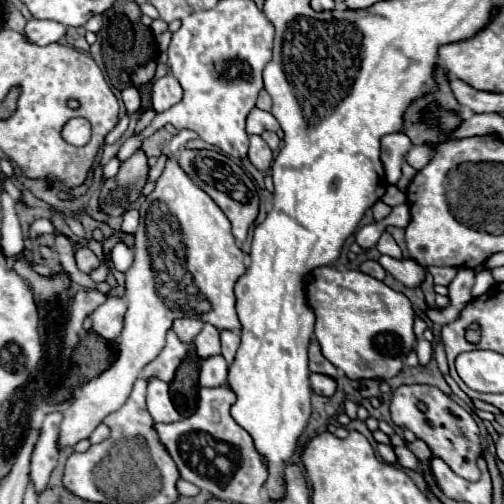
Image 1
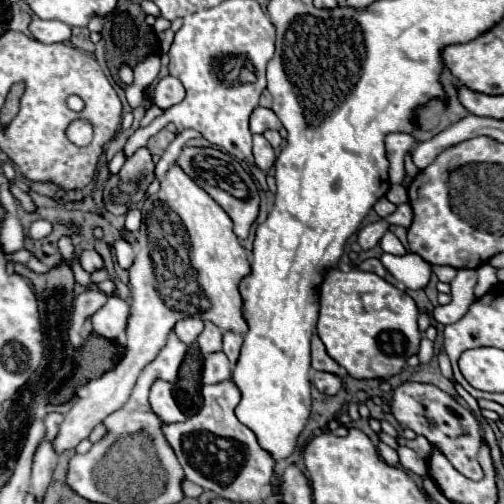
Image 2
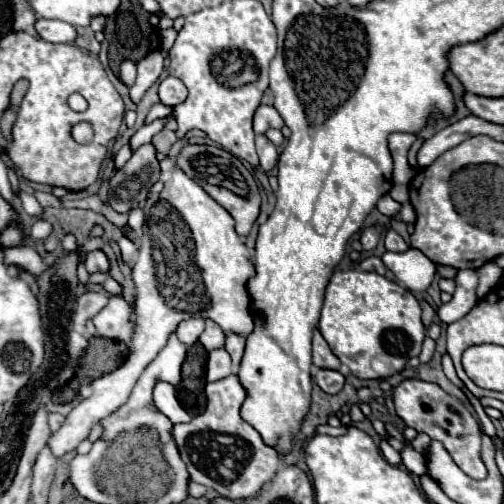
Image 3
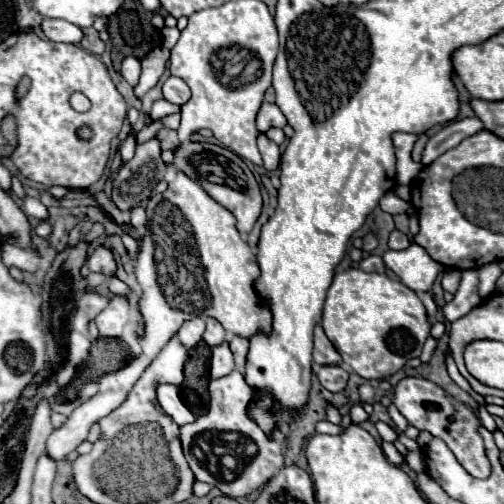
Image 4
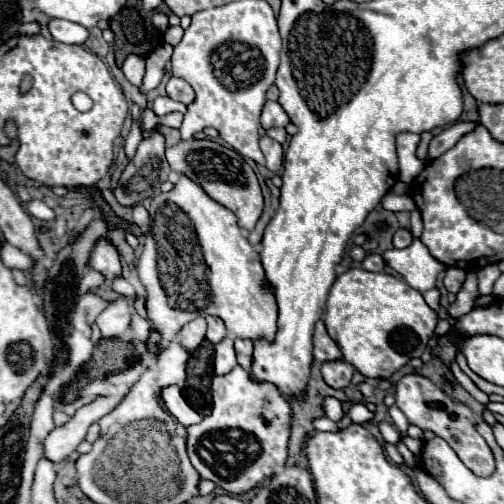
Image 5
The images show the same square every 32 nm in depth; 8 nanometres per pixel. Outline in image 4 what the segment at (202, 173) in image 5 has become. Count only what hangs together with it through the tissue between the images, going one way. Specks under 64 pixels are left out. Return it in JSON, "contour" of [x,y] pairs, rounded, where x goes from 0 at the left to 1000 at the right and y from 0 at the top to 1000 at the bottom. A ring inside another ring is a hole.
{"contour":[[[365,282],[353,298],[321,302],[321,313],[329,321],[341,321],[349,337],[365,341],[373,353],[393,361],[433,405],[440,405],[448,417],[456,417],[468,433],[468,452],[480,464],[492,464],[504,448],[504,440],[516,429],[520,417],[520,389],[512,361],[496,333],[484,325],[476,310],[456,302],[444,290],[433,286],[409,286],[409,282]]]}

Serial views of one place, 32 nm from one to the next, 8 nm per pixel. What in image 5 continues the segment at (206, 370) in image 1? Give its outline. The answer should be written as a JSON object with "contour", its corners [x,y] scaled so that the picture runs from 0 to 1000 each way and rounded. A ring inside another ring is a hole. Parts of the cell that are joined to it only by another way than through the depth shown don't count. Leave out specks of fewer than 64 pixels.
{"contour":[[[444,671],[437,683],[425,687],[425,742],[440,746],[452,742],[468,726],[468,702],[460,690],[460,675]]]}

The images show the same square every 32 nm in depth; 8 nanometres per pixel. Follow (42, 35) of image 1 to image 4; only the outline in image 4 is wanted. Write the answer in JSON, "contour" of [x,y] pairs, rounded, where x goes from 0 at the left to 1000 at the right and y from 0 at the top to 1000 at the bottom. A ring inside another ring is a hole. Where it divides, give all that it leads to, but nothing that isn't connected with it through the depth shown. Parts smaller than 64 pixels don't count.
{"contour":[[[83,40],[79,60],[87,71],[103,83],[131,83],[131,87],[155,87],[163,79],[163,60],[131,40]]]}

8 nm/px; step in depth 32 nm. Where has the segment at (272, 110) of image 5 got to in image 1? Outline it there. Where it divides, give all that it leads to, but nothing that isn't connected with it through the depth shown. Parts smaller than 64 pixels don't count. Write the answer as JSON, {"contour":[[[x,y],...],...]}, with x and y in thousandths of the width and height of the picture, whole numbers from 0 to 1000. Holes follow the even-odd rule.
{"contour":[[[504,214],[504,218],[488,230],[488,262],[492,262],[492,266],[520,266],[524,258],[548,262],[552,254],[556,254],[556,250],[552,250],[548,234],[544,234],[536,222],[524,222],[524,218]]]}

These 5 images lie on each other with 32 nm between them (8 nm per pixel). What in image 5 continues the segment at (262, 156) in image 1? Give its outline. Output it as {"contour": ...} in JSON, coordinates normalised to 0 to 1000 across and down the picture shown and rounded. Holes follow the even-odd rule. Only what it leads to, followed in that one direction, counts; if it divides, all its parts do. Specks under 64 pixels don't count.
{"contour":[[[528,266],[516,270],[516,298],[524,302],[524,313],[528,313],[528,333],[540,337],[540,341],[552,341],[560,333],[560,317],[563,317],[563,298],[560,290],[532,274]]]}

